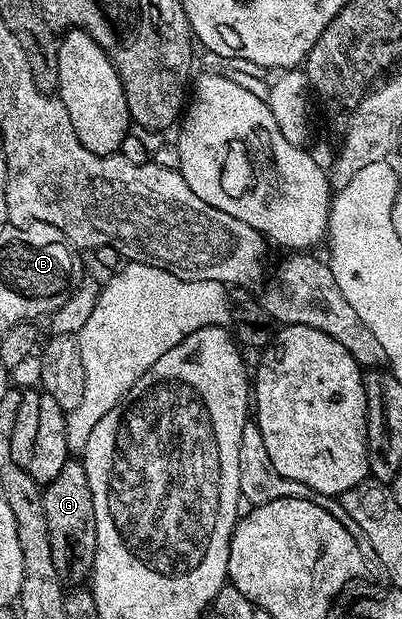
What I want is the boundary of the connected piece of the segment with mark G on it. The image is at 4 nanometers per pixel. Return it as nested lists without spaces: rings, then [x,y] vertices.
[[[71,459],[64,463],[60,475],[52,479],[42,489],[42,502],[44,503],[44,519],[48,519],[48,539],[52,547],[52,564],[56,566],[56,575],[67,586],[78,587],[82,581],[91,576],[94,571],[94,560],[96,559],[96,511],[92,503],[92,487],[88,483],[88,475],[84,471],[81,460]]]

